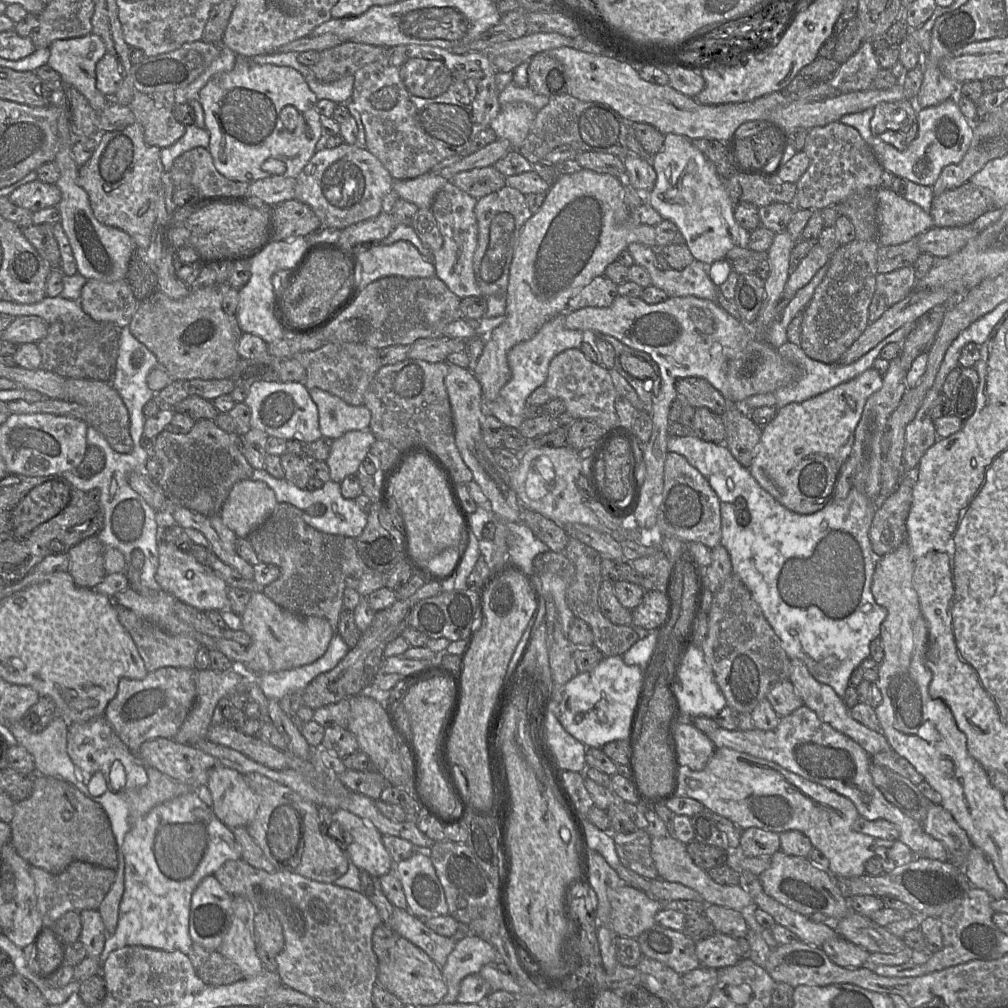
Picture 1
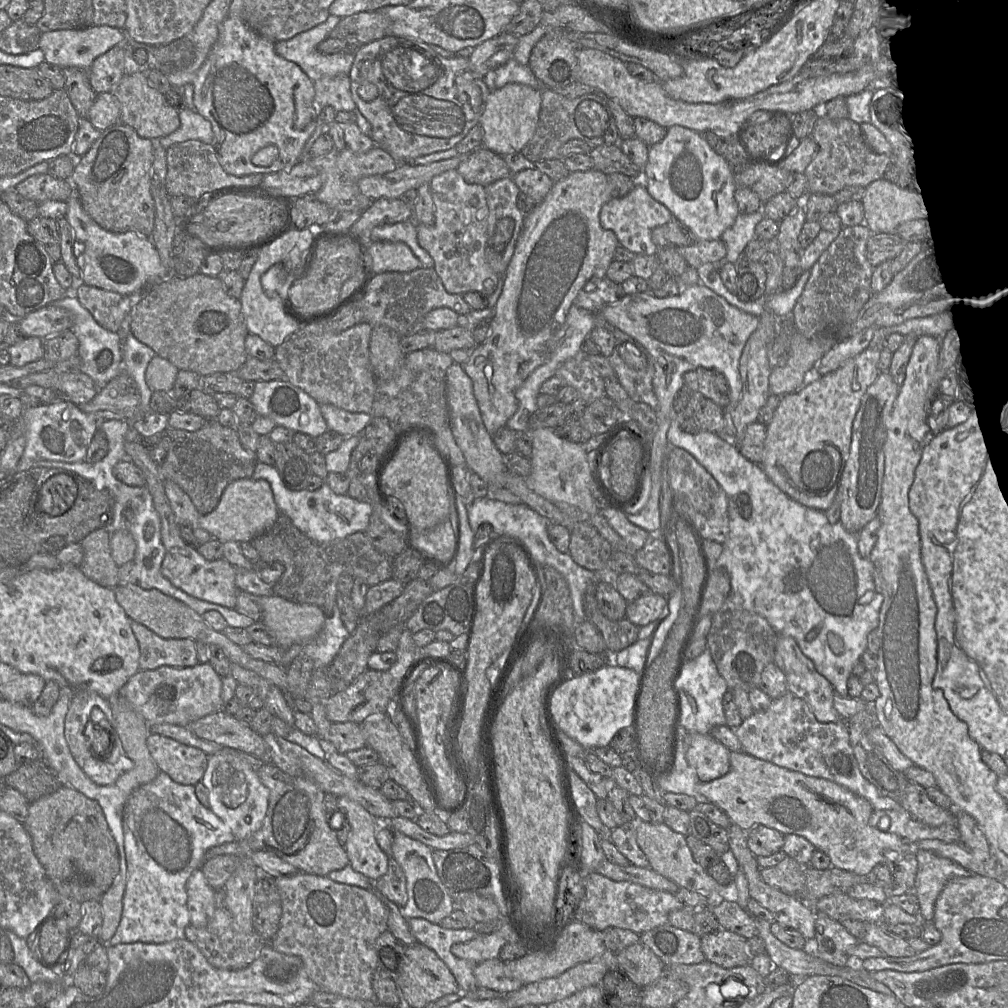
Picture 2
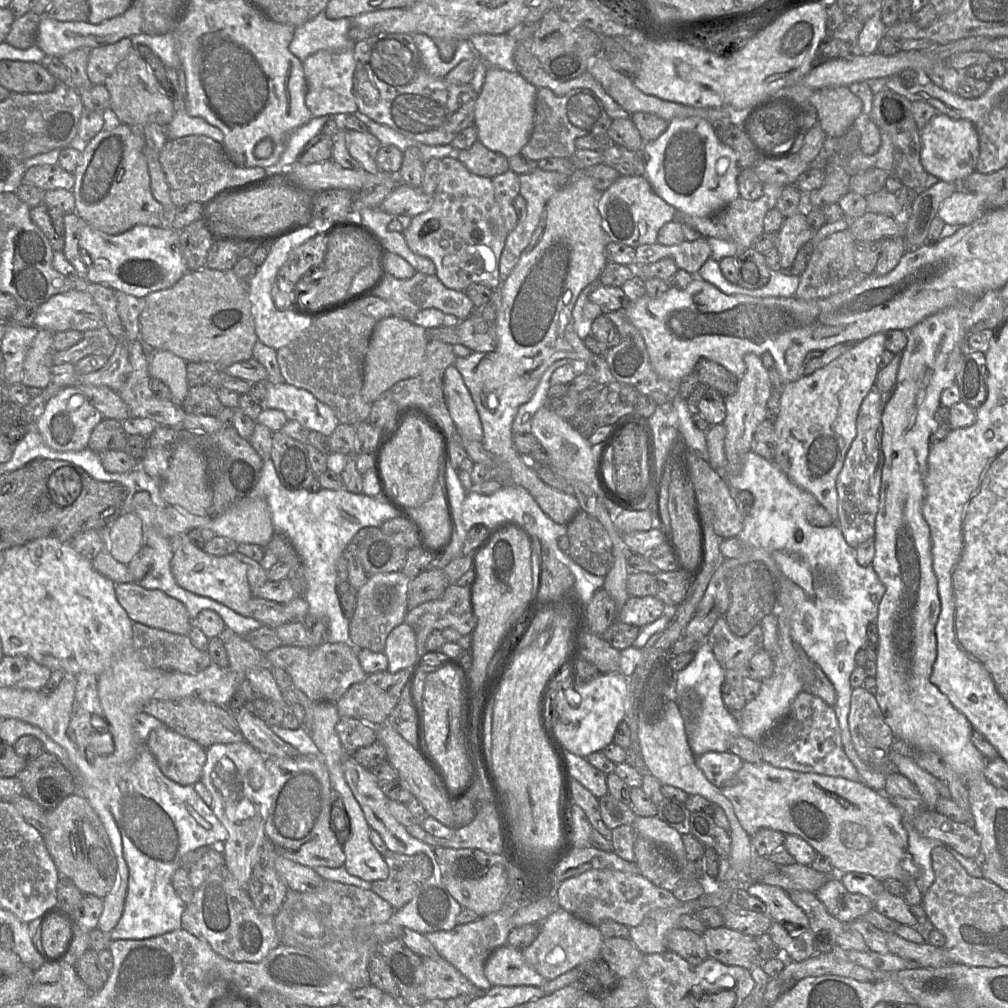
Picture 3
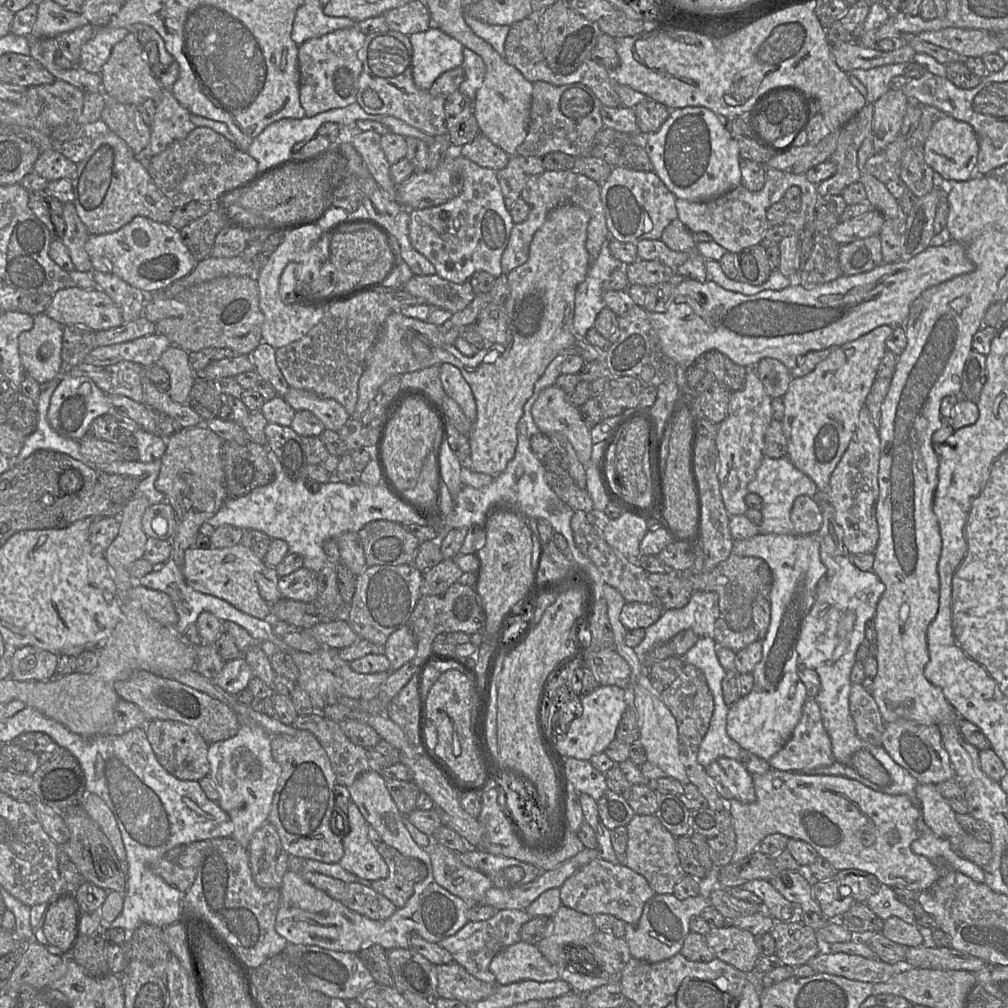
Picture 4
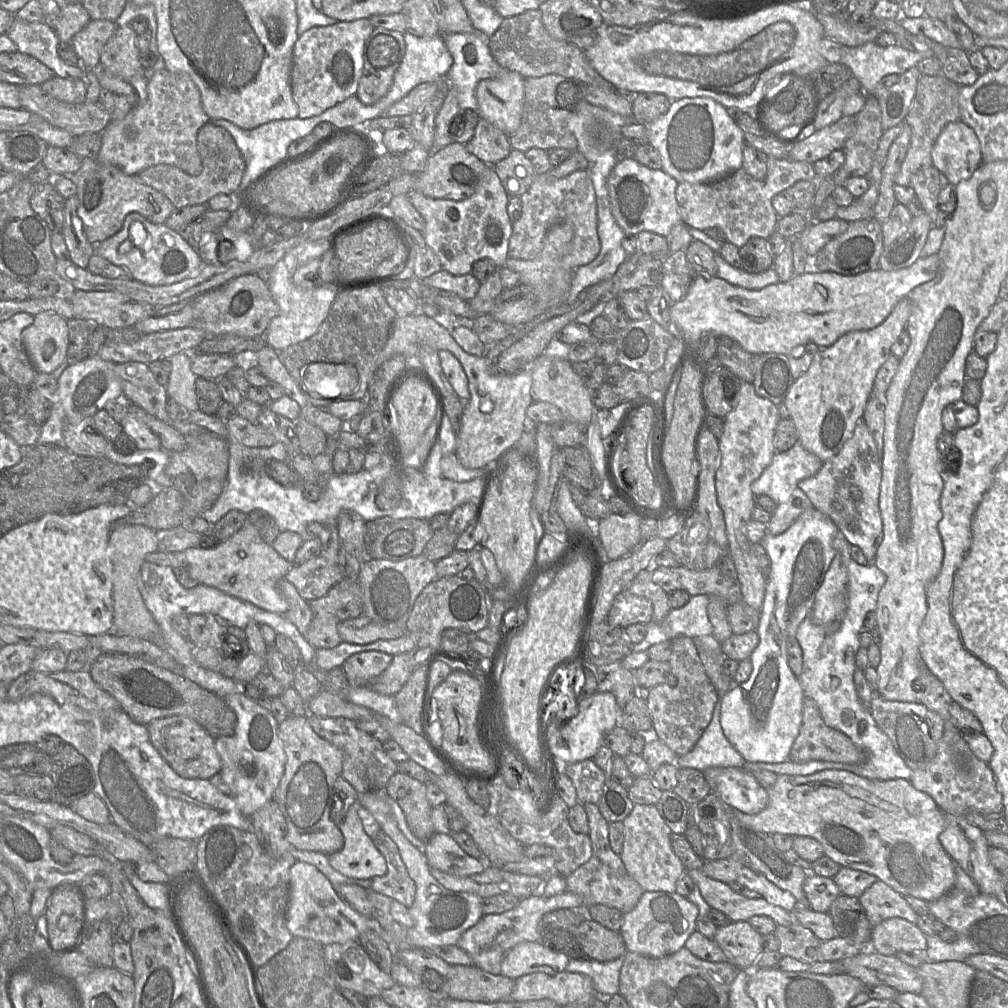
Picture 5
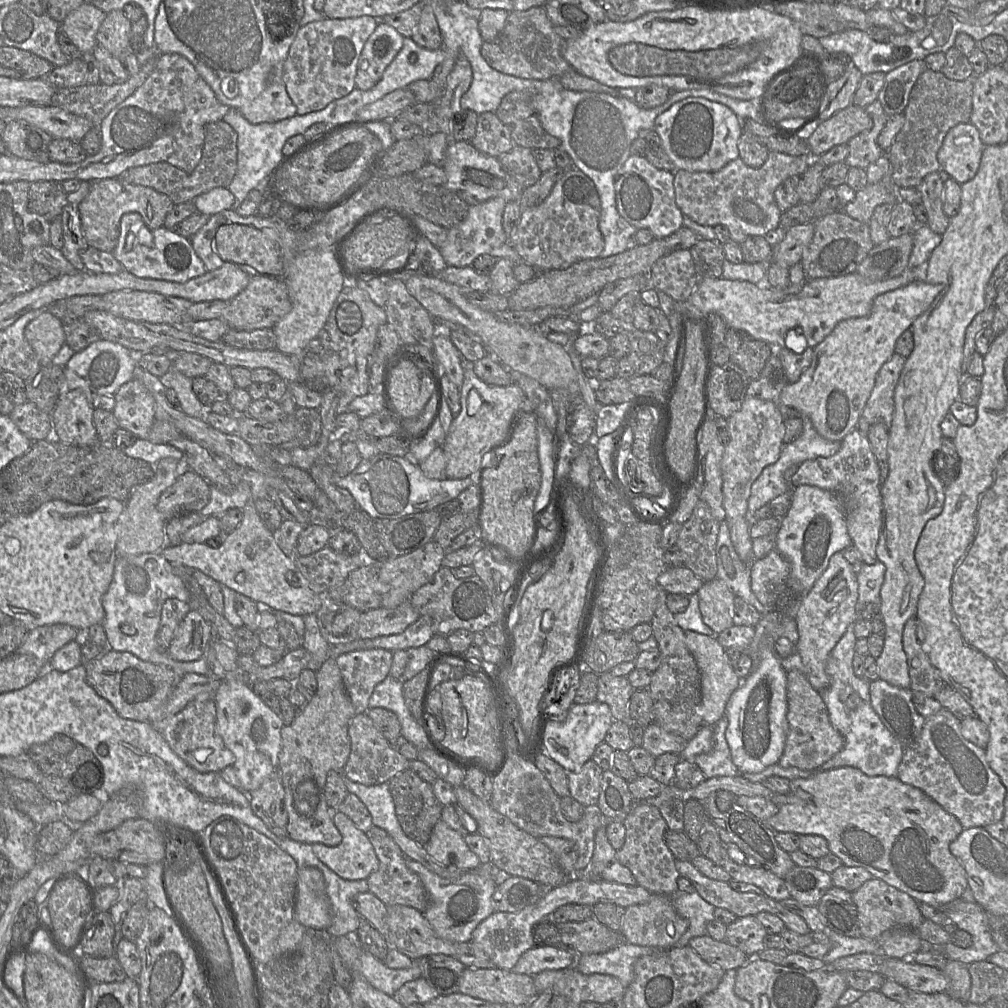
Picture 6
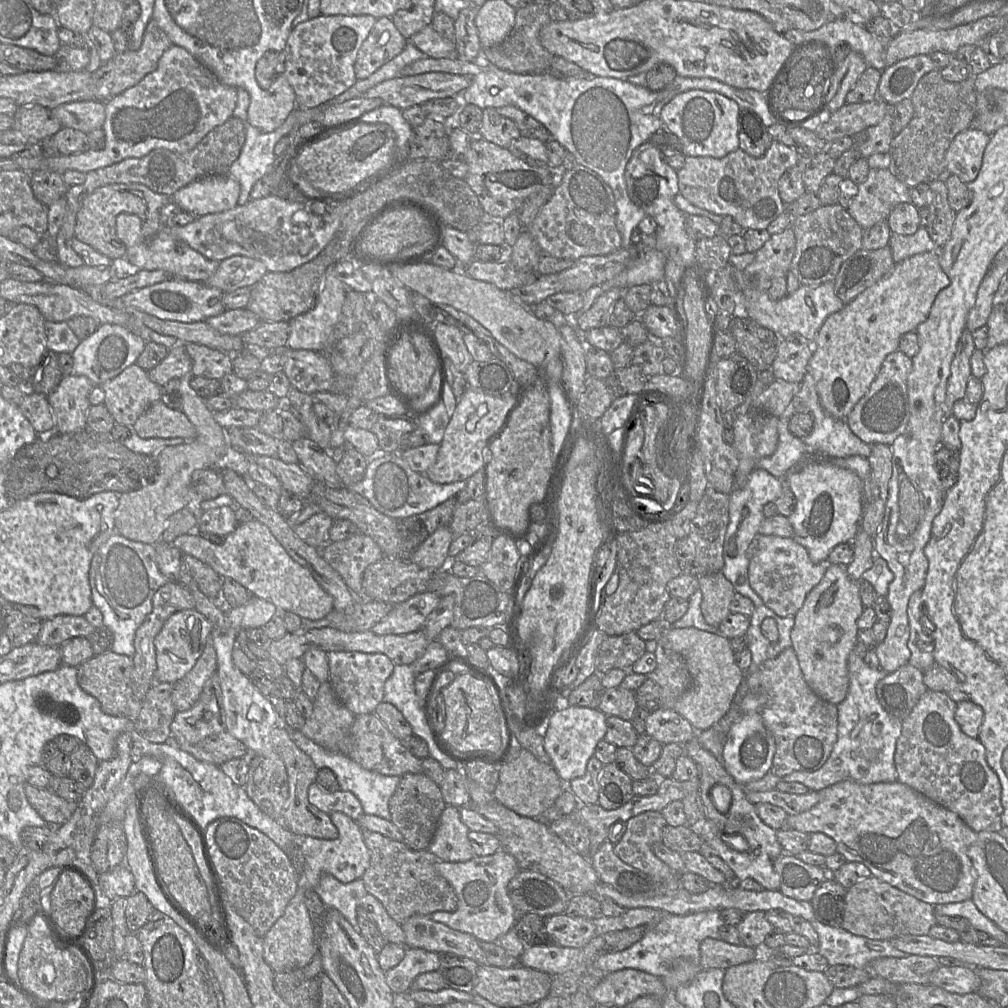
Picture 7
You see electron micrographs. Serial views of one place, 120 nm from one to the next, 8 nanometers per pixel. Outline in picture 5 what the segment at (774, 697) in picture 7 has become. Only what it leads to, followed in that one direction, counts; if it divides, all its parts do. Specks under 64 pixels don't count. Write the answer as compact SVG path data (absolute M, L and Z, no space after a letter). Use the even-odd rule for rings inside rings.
M805 696L803 701L802 724L799 734L791 747L789 759L799 763L810 760L820 760L845 764L858 764L866 761L867 751L854 744L851 739L841 731L827 726L816 702L810 697Z

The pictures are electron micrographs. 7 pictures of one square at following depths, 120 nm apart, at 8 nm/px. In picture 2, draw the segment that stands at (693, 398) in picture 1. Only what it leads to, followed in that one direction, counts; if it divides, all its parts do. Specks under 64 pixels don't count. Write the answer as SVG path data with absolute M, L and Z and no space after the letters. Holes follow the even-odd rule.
M698 367L686 372L683 380L687 388L701 393L723 409L730 403L730 388L727 379L717 370Z

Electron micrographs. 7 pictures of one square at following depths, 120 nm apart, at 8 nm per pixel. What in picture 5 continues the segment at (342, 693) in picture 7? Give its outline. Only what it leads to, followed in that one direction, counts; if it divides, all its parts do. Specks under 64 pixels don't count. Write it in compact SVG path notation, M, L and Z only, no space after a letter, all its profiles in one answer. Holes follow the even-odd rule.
M364 651L351 655L343 665L349 685L361 687L380 675L391 663L393 656L380 651Z

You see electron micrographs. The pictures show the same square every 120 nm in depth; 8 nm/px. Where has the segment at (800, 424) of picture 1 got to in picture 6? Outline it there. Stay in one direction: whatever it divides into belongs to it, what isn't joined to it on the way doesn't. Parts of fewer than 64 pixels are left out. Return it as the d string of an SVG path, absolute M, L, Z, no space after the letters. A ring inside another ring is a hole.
M914 281L878 295L868 315L840 321L831 333L813 348L810 366L799 380L781 391L779 404L806 415L815 430L831 441L842 441L857 426L861 412L875 385L882 365L895 353L900 335L932 304L943 290L940 284ZM836 552L811 590L801 598L795 618L799 634L797 649L804 666L803 673L819 693L826 690L830 684L826 663L831 651L845 634L848 626L857 620L857 601L856 569L841 552Z

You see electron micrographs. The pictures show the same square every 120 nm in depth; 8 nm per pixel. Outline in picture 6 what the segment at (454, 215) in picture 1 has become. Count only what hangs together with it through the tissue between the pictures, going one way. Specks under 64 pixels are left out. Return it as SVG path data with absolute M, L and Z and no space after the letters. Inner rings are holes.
M496 197L480 204L470 205L466 218L460 224L448 229L446 240L439 247L447 266L472 266L479 255L490 254L492 249L508 242L502 224L506 203L503 198Z

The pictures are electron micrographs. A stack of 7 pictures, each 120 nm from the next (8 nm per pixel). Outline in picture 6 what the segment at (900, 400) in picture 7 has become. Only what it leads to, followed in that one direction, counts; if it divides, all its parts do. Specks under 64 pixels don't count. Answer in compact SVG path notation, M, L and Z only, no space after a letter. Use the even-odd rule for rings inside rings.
M894 353L880 368L856 426L861 433L867 435L876 422L883 422L889 430L895 409L894 391L905 361L905 357Z

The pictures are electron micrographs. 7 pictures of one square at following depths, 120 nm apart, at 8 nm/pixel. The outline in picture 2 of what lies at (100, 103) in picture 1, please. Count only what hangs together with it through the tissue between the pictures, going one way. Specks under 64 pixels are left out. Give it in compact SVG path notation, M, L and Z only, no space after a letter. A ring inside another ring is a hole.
M90 26L82 29L55 30L40 34L39 48L43 51L46 62L60 68L77 67L89 71L93 61L112 47L123 44L126 40L124 29L111 26Z

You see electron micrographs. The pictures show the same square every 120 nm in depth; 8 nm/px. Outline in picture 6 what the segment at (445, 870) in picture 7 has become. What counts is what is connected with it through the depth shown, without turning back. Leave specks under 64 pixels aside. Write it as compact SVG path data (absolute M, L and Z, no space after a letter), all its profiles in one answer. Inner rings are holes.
M406 858L406 864L419 876L428 893L429 905L423 914L438 937L453 943L471 941L476 927L495 912L492 895L498 884L494 879L485 878L475 872L465 872L458 879L449 880L411 858Z

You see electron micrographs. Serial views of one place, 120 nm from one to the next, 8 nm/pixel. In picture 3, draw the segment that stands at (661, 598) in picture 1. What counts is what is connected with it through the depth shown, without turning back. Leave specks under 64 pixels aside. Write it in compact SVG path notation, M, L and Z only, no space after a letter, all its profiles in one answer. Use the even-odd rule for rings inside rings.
M632 596L620 609L618 620L642 628L666 613L665 604L656 596Z

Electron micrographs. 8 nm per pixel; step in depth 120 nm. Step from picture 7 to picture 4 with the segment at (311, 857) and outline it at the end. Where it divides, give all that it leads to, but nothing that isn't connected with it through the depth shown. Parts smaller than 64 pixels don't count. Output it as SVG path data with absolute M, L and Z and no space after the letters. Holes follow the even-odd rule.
M352 801L348 804L347 817L349 832L341 838L344 853L339 865L366 880L386 878L388 867L376 846L369 840L368 823Z

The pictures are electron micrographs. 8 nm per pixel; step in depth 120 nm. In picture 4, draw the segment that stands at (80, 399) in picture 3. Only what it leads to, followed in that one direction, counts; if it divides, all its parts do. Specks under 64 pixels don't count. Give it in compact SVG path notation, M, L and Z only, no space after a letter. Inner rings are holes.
M66 375L50 399L47 420L58 434L80 441L90 433L92 421L106 413L111 413L111 403L105 392L88 377Z

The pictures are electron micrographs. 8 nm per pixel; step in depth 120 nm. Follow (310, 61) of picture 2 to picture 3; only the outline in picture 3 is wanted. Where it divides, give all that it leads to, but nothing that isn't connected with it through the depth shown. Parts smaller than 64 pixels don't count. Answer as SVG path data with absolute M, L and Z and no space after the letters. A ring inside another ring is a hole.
M323 11L312 20L295 27L289 44L290 52L303 62L319 50L354 51L356 43L348 36L351 27L352 18L330 20Z

